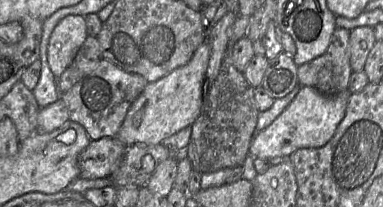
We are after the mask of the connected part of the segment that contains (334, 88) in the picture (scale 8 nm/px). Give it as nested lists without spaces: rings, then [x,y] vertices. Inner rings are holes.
[[[335,28],[329,46],[321,56],[298,66],[298,83],[301,86],[311,86],[325,95],[336,95],[348,90],[352,69],[349,60],[350,30]]]

